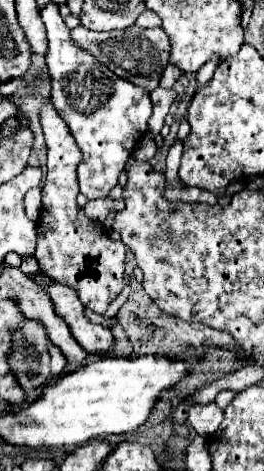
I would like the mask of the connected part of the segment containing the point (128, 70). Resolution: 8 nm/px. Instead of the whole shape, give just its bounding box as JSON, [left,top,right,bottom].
[71,26,169,92]

